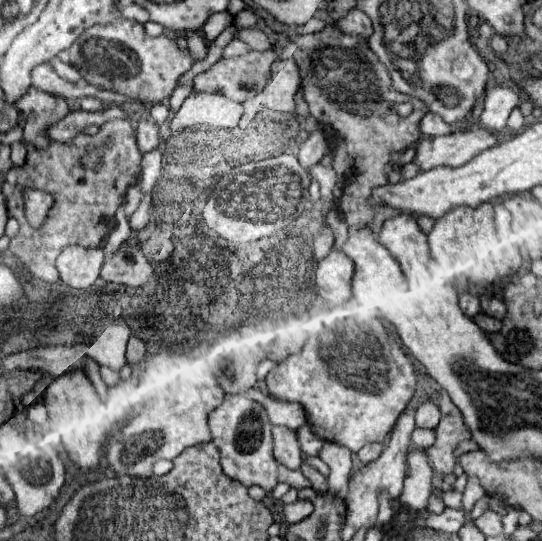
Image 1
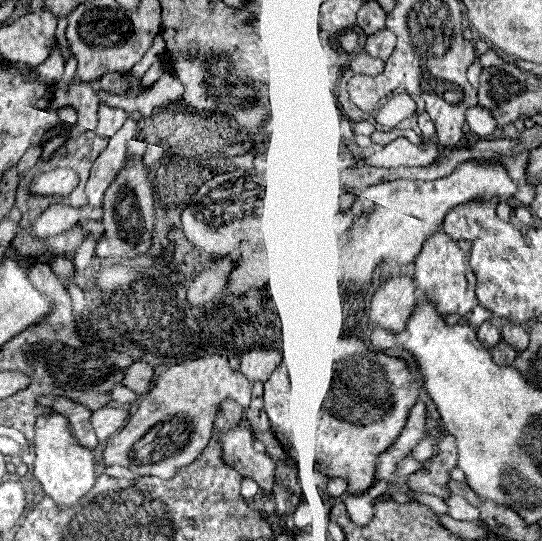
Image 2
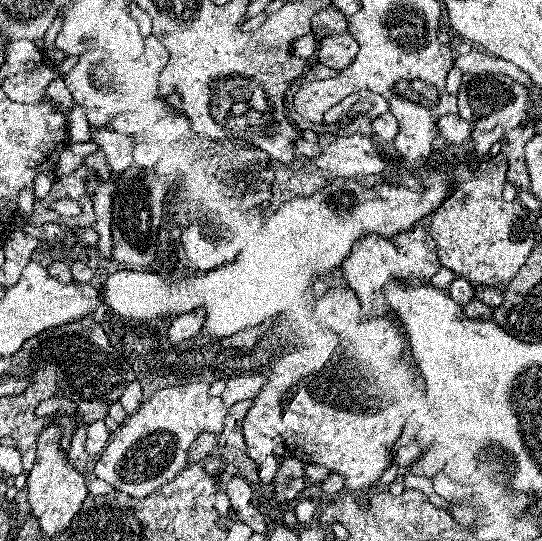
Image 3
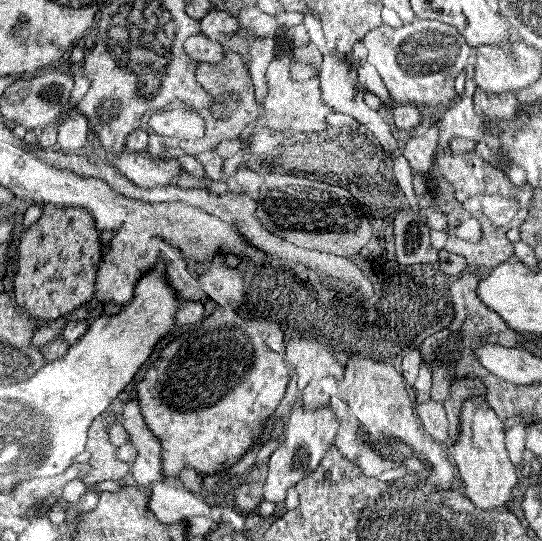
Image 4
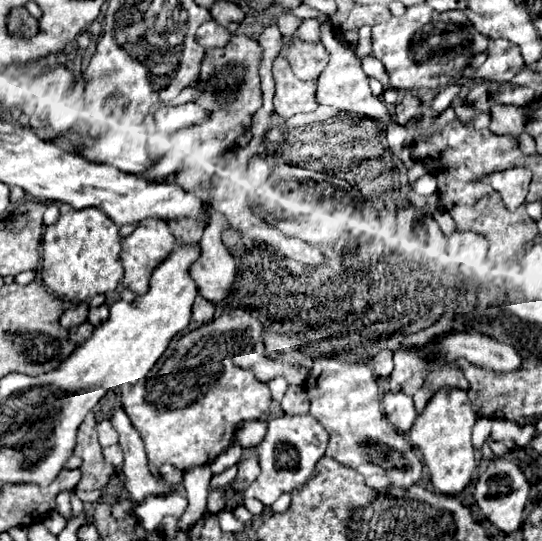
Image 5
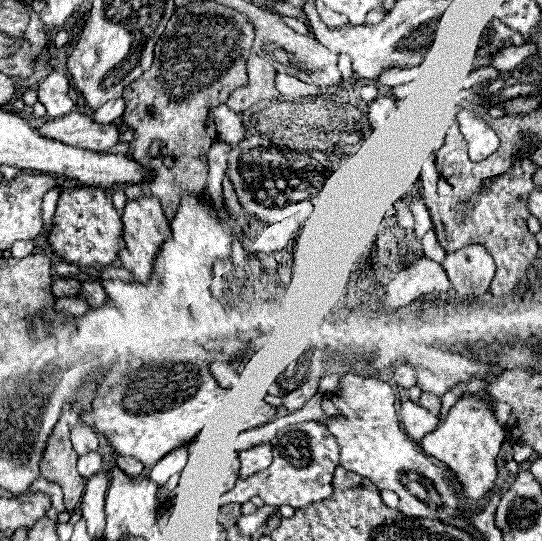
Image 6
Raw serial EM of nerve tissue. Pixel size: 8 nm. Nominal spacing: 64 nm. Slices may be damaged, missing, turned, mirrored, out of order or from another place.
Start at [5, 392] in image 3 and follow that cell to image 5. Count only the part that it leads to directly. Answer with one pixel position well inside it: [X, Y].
[481, 352]

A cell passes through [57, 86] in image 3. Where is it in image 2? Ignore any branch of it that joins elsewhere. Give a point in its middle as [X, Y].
[53, 70]

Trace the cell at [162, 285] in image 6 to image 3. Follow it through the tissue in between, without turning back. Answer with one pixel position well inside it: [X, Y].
[520, 413]

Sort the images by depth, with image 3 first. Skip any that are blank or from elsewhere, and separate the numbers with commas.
3, 2, 4, 5, 1, 6

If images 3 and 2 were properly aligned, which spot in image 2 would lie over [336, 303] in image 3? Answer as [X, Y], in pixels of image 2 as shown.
[397, 300]

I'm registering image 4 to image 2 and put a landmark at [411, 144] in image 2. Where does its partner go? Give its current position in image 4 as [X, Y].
[162, 161]

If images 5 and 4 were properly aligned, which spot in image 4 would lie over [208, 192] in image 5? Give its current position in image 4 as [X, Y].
[209, 209]

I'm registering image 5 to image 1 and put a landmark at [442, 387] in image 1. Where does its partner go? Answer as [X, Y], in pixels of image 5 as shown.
[92, 404]

